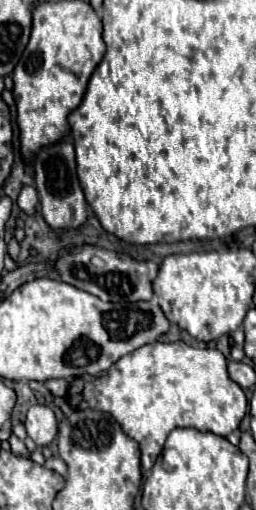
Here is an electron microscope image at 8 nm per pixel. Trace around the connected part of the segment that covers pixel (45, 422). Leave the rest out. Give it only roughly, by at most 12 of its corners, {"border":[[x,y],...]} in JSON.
{"border":[[45,404],[31,406],[25,430],[37,448],[57,436],[57,420]]}

